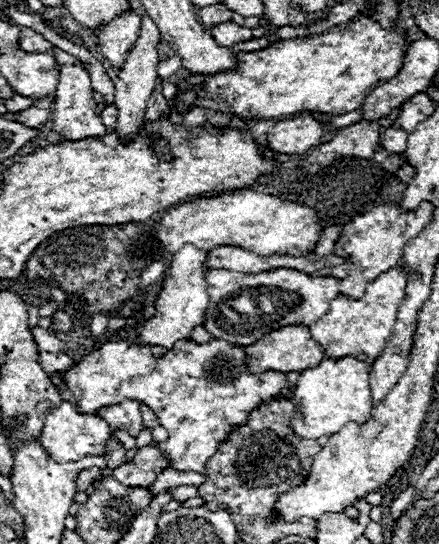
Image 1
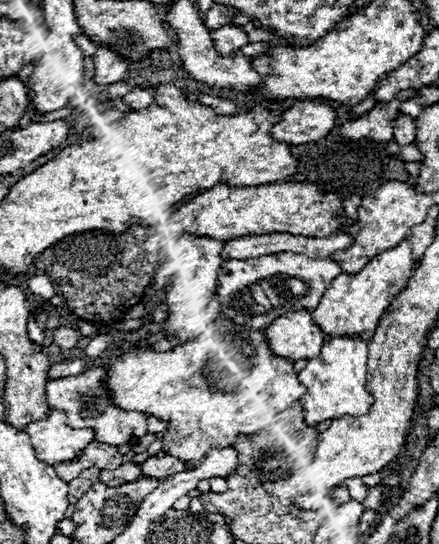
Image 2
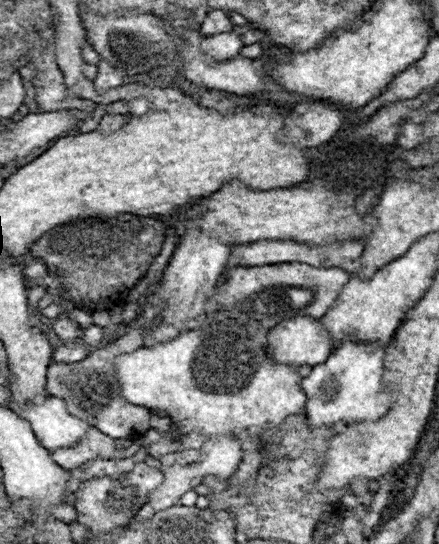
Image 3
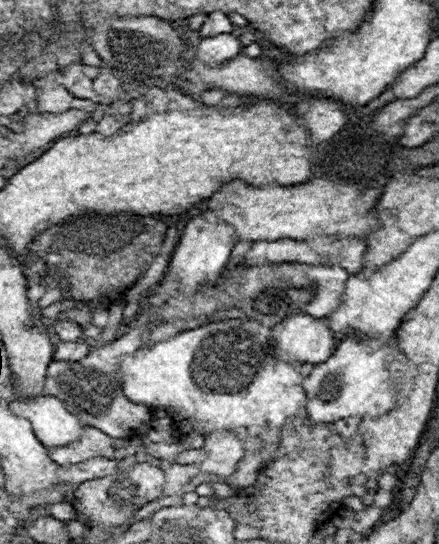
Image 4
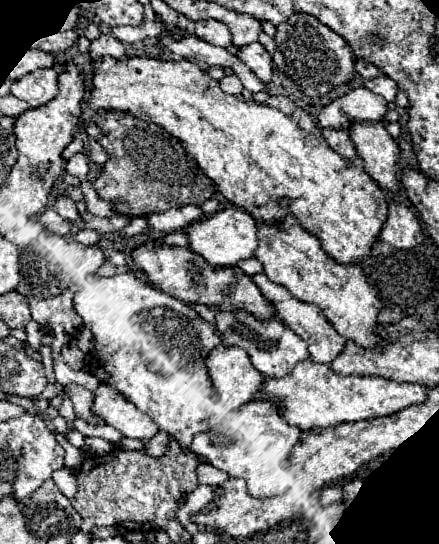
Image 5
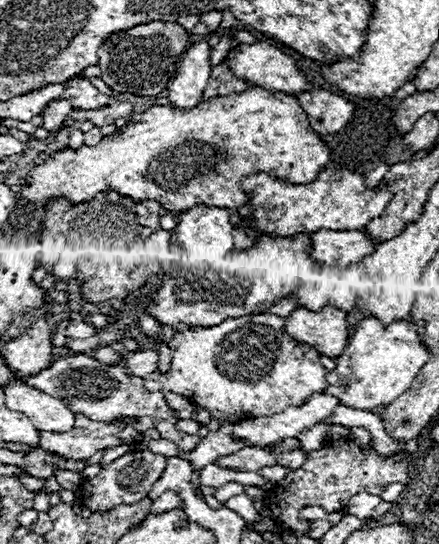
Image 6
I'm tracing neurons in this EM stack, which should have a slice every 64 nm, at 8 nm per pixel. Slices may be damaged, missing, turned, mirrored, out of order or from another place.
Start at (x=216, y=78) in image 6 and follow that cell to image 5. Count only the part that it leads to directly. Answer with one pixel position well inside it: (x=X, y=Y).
(x=339, y=141)

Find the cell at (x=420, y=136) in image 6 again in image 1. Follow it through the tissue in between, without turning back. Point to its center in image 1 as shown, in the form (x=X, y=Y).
(x=395, y=140)

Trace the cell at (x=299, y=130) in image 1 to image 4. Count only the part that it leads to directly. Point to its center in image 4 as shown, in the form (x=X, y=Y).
(x=324, y=119)

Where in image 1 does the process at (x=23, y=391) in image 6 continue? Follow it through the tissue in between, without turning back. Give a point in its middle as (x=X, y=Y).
(x=69, y=436)

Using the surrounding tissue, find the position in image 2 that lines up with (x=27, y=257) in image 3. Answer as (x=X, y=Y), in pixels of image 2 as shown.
(x=31, y=268)

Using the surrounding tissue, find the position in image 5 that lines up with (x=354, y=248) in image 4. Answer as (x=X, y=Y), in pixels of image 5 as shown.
(x=329, y=343)

